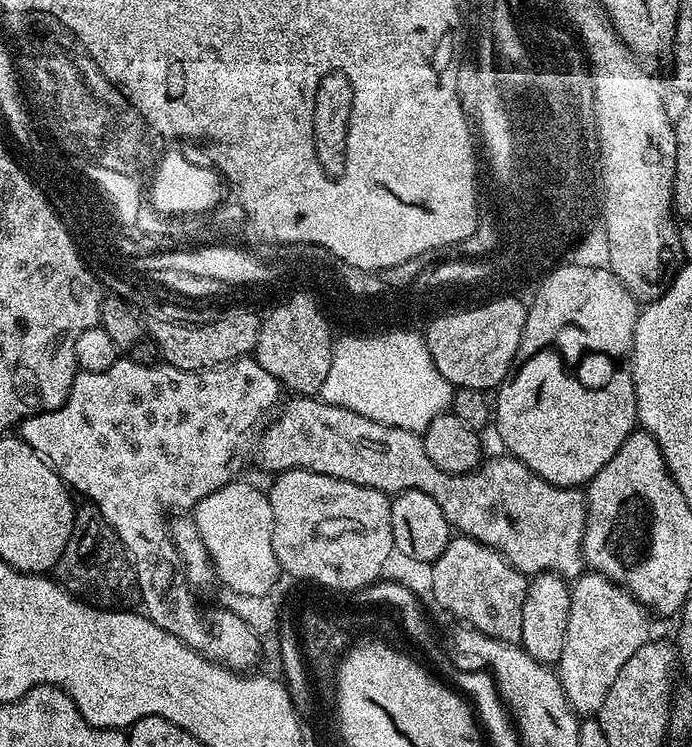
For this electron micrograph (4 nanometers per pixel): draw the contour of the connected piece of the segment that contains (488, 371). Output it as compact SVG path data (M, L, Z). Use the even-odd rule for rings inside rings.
M513 295L500 296L497 300L464 308L461 312L448 312L432 321L429 319L426 339L438 374L456 388L499 389L500 383L508 379L517 359L525 315L525 301Z

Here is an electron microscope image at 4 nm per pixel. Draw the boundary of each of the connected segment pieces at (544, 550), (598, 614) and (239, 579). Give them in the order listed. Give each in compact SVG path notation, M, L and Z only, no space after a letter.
M292 398L286 404L279 409L280 417L269 426L268 433L260 440L260 464L271 474L282 473L287 468L305 468L385 494L422 490L422 494L430 494L430 498L434 498L434 502L442 506L442 514L446 514L449 525L459 535L469 536L471 540L494 549L529 578L539 576L541 572L576 578L585 571L580 543L586 526L588 506L585 493L579 487L554 486L534 474L511 454L496 456L493 460L485 459L479 468L474 468L471 472L438 470L438 466L430 462L424 441L417 433L402 430L398 426L379 424L354 410L327 404L319 398Z
M591 570L585 571L571 585L571 589L570 616L566 618L566 642L562 646L558 675L568 705L572 707L573 712L580 718L592 718L599 713L602 702L606 702L606 694L610 694L610 686L614 686L614 678L618 678L618 670L626 666L628 659L642 645L649 643L649 613L637 604L629 593L621 590L602 574Z
M233 480L195 505L192 515L225 589L251 596L266 596L275 589L282 569L272 549L272 515L263 489Z

